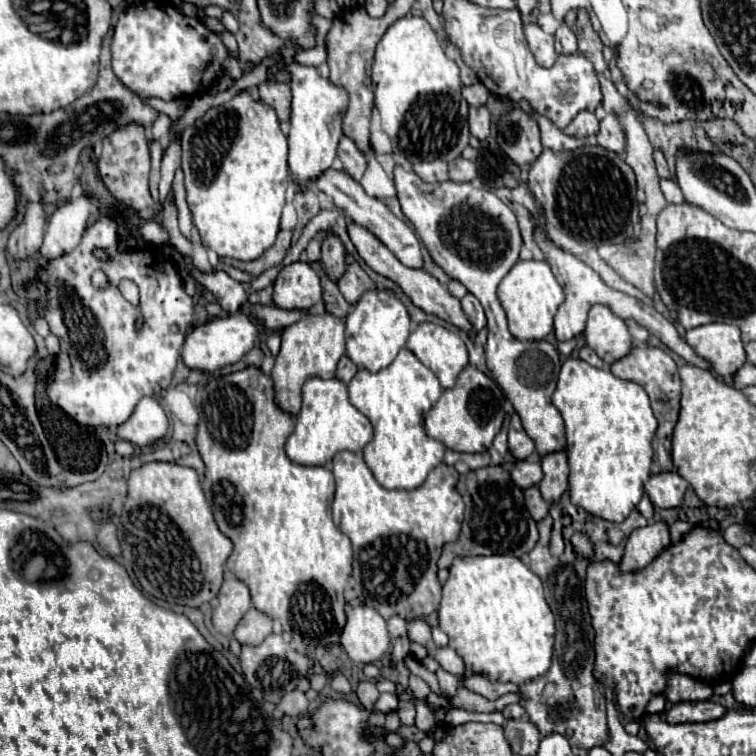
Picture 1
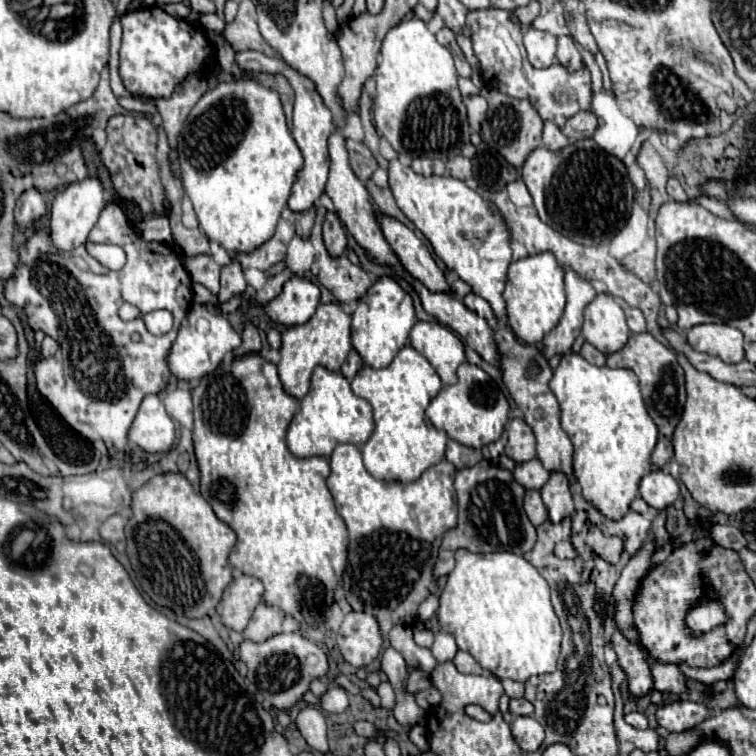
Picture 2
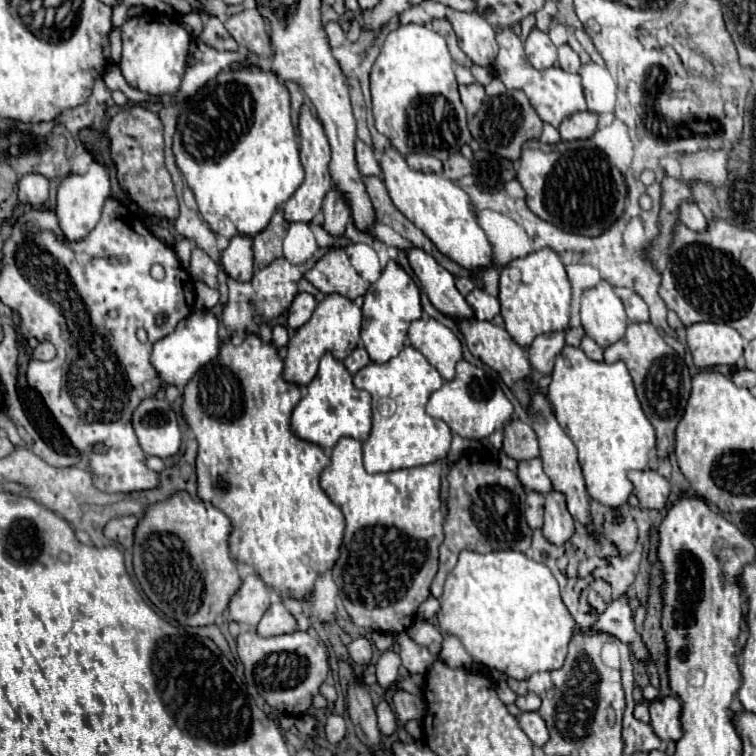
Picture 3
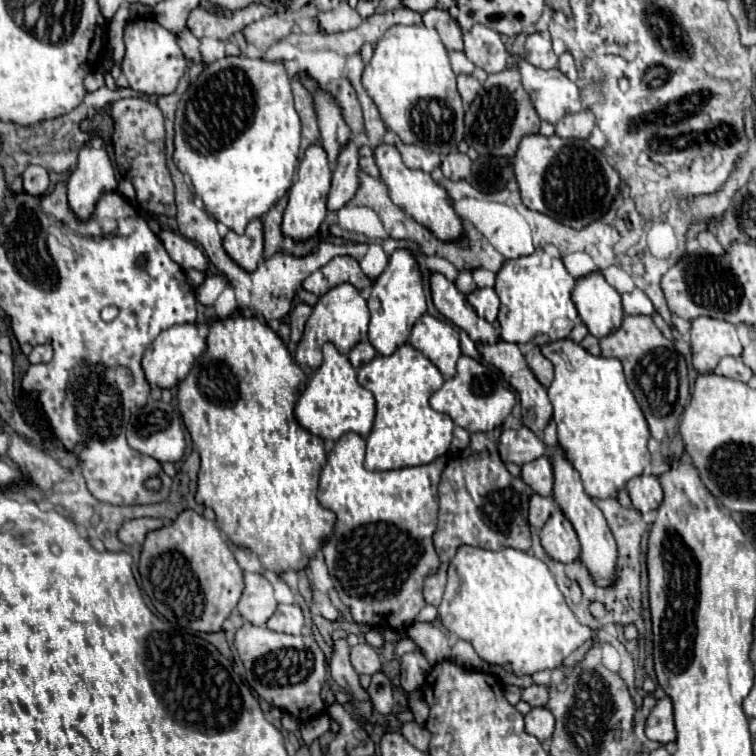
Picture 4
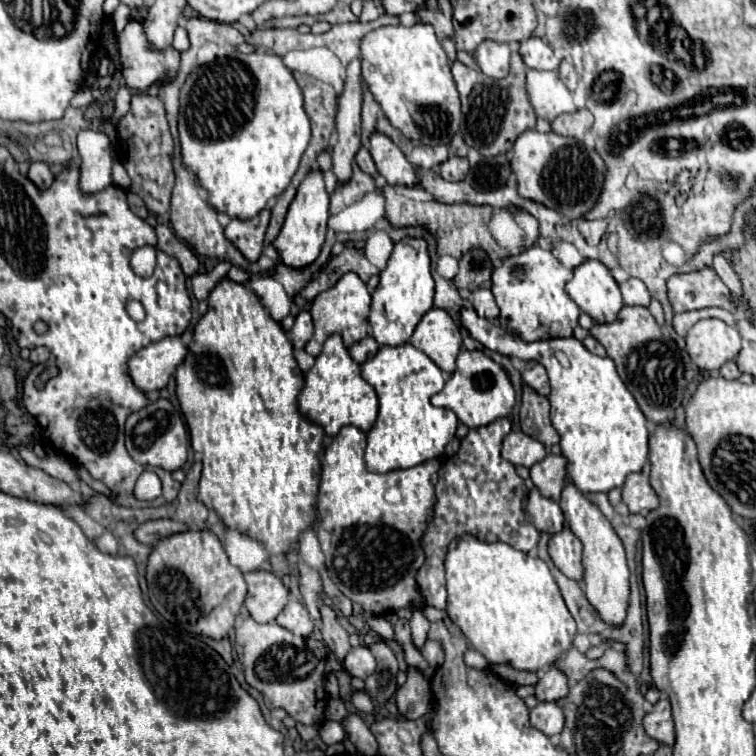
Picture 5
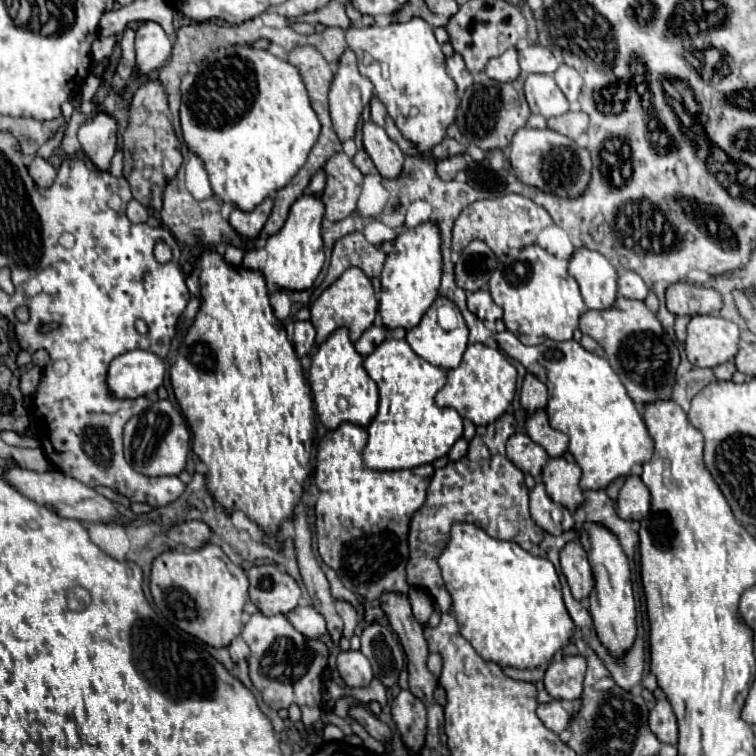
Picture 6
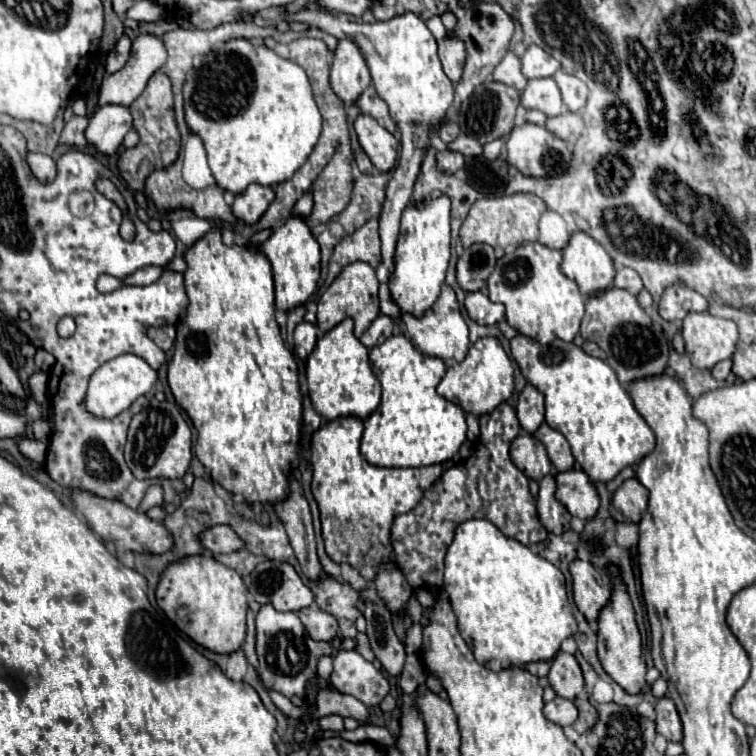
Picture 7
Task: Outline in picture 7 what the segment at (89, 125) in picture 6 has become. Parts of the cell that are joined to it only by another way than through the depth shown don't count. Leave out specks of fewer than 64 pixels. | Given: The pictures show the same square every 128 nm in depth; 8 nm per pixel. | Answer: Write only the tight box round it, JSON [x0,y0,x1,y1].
[86,104,132,154]

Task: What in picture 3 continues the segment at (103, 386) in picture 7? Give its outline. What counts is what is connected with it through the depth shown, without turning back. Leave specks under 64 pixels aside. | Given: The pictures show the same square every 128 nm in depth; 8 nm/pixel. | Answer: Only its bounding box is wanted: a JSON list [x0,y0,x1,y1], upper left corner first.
[152,310,220,388]

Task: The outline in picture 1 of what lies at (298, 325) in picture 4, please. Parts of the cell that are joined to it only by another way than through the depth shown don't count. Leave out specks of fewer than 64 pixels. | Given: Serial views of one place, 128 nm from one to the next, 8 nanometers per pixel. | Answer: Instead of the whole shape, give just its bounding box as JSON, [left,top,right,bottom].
[272,262,322,312]

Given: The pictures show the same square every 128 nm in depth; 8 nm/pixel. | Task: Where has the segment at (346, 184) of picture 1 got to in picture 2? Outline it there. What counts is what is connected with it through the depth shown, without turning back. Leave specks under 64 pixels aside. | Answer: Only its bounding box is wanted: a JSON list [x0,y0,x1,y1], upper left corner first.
[378,214,450,292]

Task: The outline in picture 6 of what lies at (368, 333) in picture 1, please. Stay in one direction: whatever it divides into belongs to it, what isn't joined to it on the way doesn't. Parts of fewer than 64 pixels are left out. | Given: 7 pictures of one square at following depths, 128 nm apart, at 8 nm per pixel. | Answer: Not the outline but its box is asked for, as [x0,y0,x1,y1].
[380,220,442,328]

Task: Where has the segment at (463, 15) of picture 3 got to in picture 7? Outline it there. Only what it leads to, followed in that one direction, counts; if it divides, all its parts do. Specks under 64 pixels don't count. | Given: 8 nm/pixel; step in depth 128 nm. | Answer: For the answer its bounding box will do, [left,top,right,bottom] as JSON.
[494,52,528,94]

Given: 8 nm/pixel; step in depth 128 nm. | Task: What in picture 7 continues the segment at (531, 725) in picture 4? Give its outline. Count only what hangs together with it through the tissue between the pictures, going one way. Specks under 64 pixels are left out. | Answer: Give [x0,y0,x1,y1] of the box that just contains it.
[544,696,578,726]

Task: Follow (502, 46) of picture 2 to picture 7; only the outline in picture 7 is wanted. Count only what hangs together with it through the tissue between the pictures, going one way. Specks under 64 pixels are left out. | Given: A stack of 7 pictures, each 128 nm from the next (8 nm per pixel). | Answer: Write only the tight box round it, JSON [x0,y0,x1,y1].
[522,78,564,116]

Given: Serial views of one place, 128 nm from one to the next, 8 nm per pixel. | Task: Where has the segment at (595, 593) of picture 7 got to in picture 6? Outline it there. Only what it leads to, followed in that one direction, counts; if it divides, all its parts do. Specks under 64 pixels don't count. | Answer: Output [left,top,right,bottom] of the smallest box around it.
[560,540,596,602]

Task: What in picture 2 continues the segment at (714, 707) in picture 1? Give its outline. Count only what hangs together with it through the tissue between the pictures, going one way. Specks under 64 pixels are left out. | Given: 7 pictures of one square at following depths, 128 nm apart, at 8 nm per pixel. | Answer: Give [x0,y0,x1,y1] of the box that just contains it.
[656,700,708,732]

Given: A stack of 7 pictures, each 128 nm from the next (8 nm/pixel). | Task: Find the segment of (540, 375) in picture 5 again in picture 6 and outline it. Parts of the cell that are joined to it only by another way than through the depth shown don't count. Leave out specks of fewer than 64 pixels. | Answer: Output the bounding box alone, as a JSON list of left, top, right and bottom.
[520,374,546,416]

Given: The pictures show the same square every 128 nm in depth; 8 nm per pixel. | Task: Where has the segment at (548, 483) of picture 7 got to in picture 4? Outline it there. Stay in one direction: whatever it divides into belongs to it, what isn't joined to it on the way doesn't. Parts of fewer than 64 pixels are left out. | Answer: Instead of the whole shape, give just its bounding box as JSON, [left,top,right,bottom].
[530,494,558,530]

